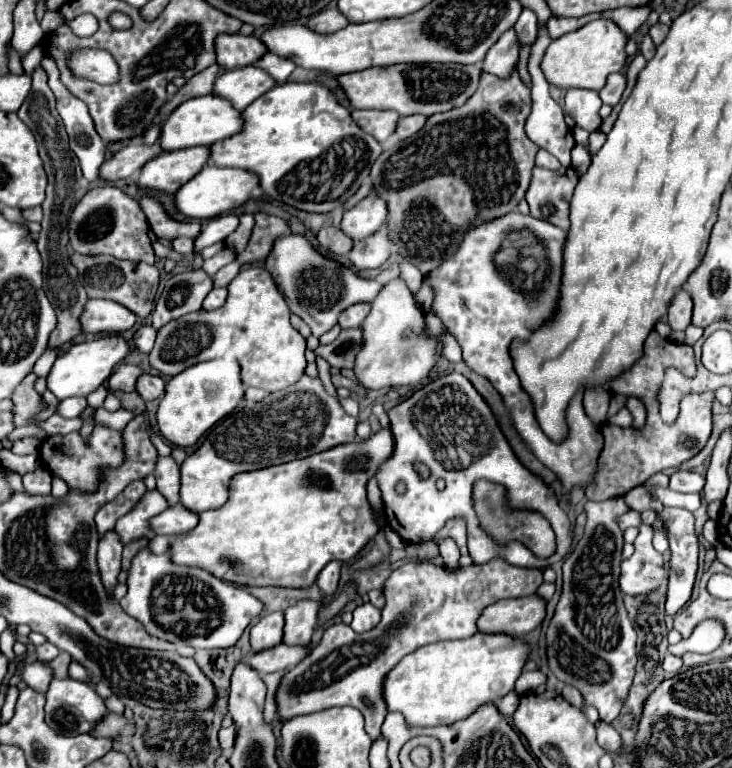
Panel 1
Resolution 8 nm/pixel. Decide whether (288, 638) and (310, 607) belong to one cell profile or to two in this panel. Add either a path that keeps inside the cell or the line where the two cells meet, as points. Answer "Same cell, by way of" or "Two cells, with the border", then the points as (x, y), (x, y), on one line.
Same cell, by way of (306, 625)

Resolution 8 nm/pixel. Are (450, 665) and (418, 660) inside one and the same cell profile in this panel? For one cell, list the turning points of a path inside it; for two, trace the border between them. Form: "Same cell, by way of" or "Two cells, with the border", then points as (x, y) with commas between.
Same cell, by way of (434, 661)

